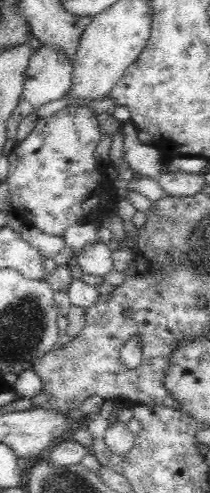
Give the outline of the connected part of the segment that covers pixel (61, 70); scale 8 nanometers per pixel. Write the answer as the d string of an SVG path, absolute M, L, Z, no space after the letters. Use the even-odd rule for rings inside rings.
M39 47L28 60L22 96L37 110L43 103L65 97L71 86L73 64L50 47Z

